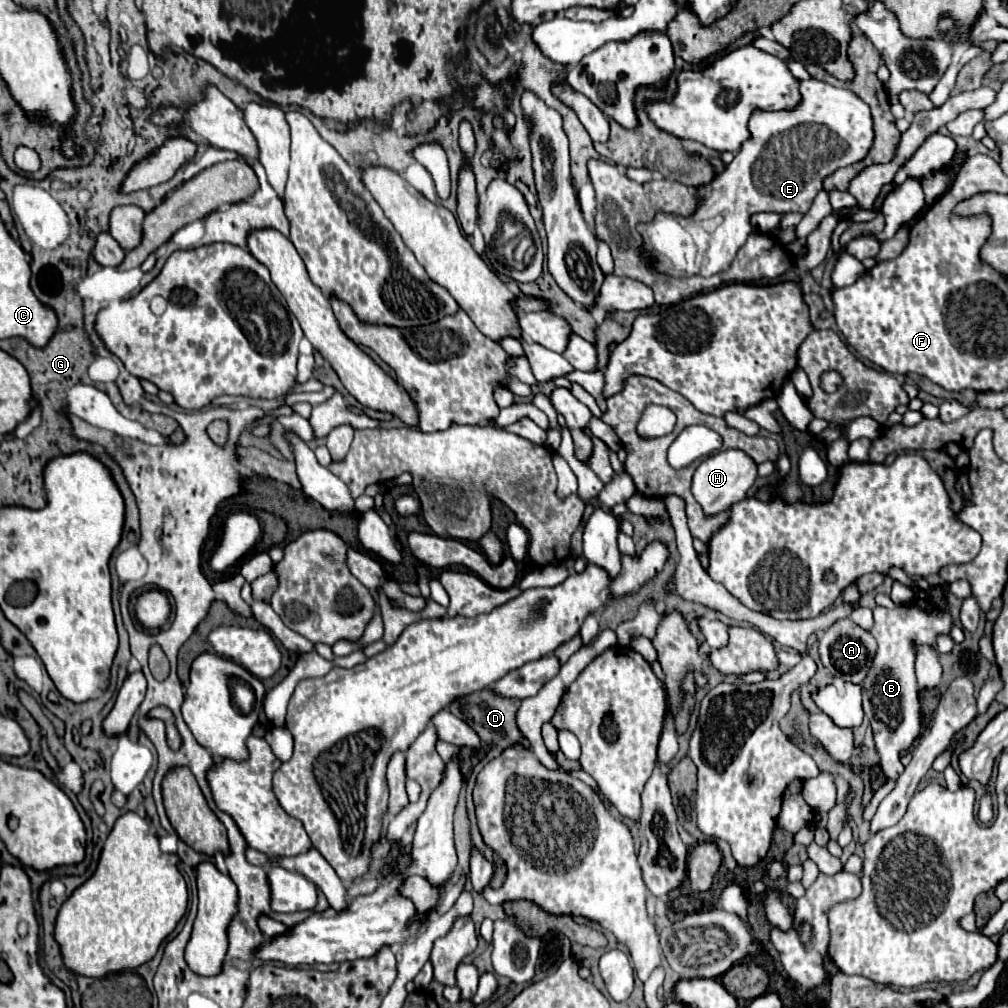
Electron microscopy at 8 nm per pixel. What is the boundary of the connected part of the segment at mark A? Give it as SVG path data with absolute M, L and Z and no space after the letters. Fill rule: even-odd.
M848 618L840 620L840 622L834 622L824 632L824 636L818 644L818 654L820 654L820 660L822 660L824 668L832 676L838 676L838 678L842 678L846 682L852 682L852 684L860 684L864 680L864 676L868 672L868 666L872 664L874 652L876 652L876 640L872 638L872 634L868 634L868 630L856 626Z

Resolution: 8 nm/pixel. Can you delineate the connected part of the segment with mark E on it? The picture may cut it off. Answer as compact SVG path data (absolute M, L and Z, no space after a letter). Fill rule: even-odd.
M802 80L800 82L802 102L788 114L788 110L782 112L768 112L764 114L758 110L752 116L750 130L752 138L744 142L744 146L738 150L732 164L726 166L722 174L718 174L712 184L700 188L702 200L700 210L692 218L676 218L672 214L658 214L654 220L640 224L638 230L644 238L644 256L650 256L656 260L656 270L672 274L672 276L714 276L730 268L738 248L746 242L748 234L752 232L750 216L758 212L808 212L812 206L812 200L822 190L824 178L834 174L840 168L852 166L856 162L862 162L872 144L874 144L874 122L870 106L860 100L856 94L852 94L846 88L834 88L820 80Z

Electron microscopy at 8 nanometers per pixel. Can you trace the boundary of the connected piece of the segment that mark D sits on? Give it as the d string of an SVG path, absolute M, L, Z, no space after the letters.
M482 690L482 692L470 694L468 698L458 698L456 702L452 702L450 712L454 716L458 716L460 720L468 722L486 744L490 744L494 748L500 748L500 750L506 750L510 746L516 746L516 744L524 742L524 736L516 726L518 706L520 706L518 698L514 698L514 700L512 698L496 698L490 690Z

